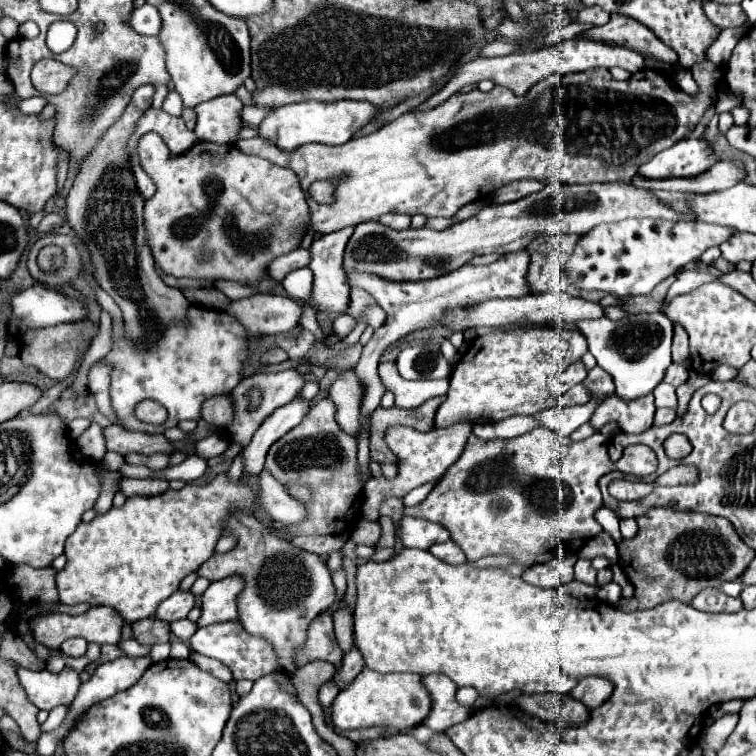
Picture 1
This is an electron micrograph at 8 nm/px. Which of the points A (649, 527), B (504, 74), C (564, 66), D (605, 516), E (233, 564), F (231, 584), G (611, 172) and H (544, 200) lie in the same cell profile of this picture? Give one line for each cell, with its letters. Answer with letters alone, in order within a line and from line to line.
A
B C
D
E
F
G
H

